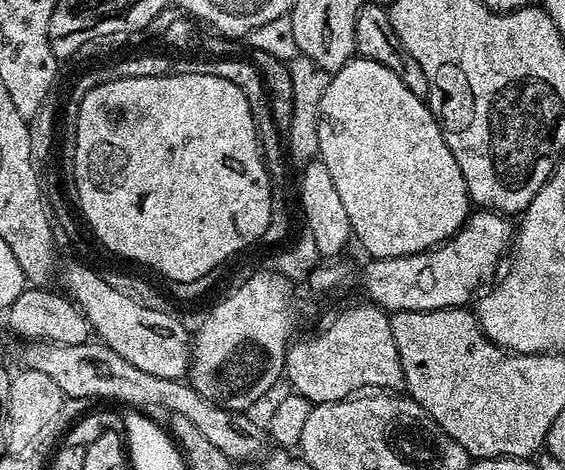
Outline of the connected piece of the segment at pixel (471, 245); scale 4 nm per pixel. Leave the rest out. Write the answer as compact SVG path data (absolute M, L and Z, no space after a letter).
M476 210L469 215L463 228L434 248L398 258L369 259L360 276L361 286L368 291L367 299L389 314L467 305L467 300L477 295L476 287L495 270L500 255L509 251L514 224L508 220L511 219L499 212Z

